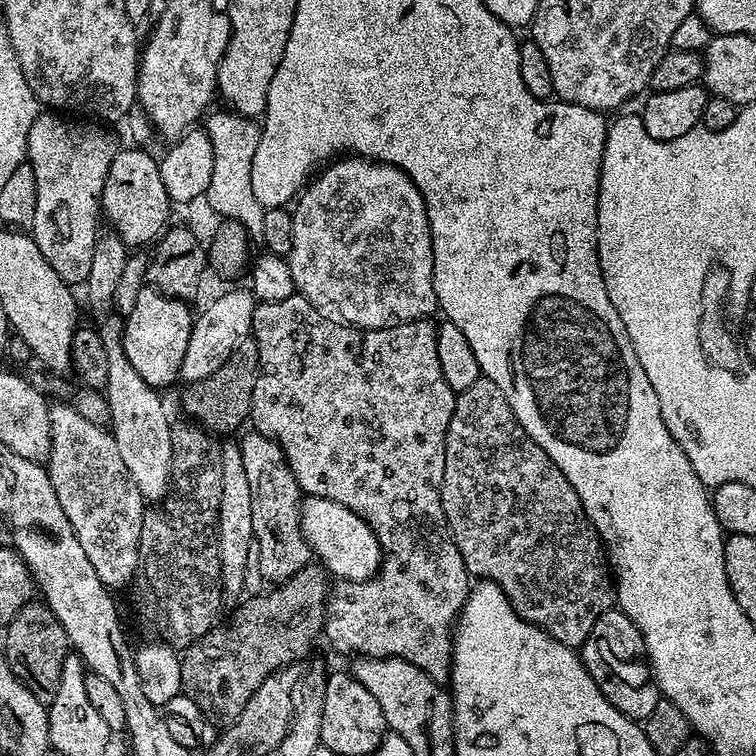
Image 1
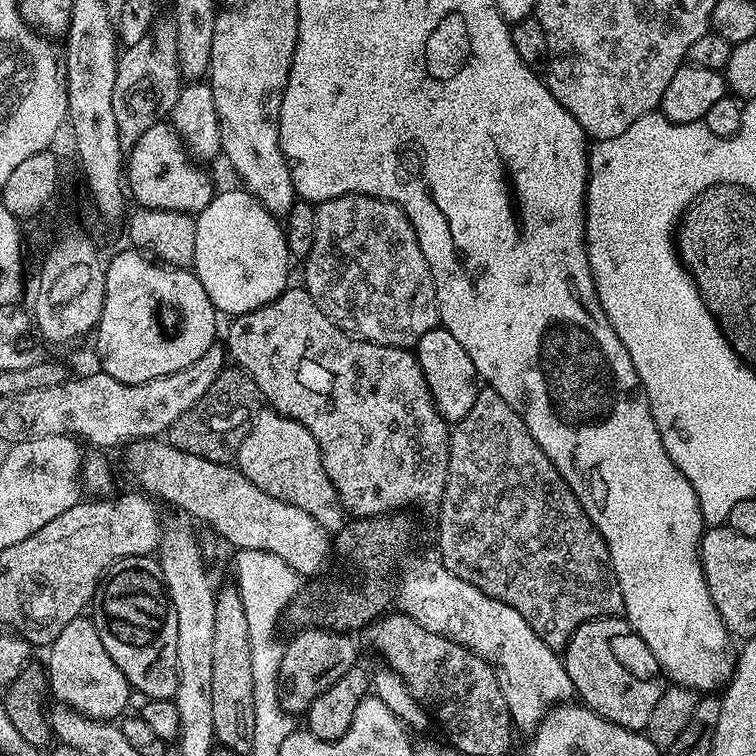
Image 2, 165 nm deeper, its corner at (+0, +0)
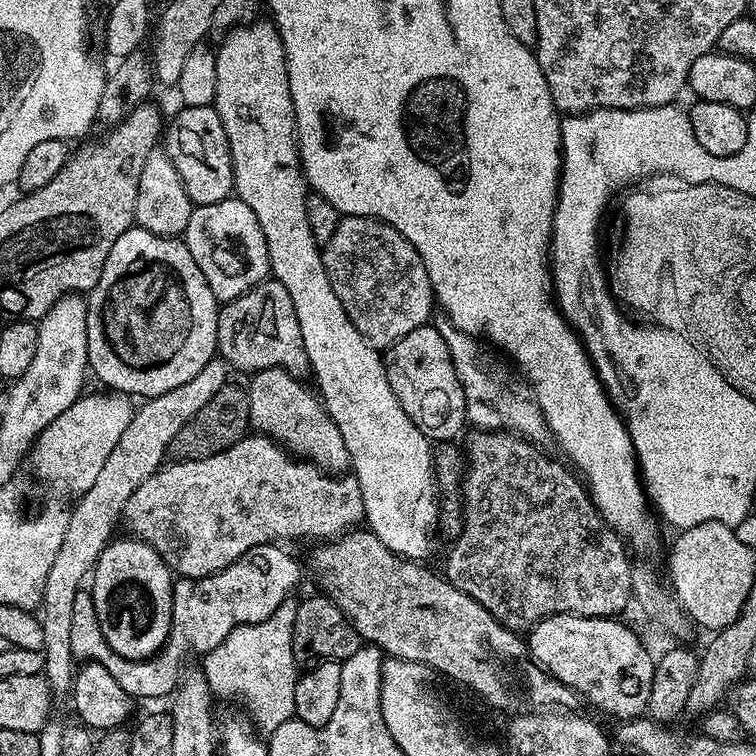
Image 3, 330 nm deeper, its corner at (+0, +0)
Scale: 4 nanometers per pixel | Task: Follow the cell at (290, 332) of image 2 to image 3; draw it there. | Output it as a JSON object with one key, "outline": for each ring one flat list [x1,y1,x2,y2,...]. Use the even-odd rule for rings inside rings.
{"outline":[[265,278,238,298,221,303,216,351,219,359,227,362,235,371,237,368,240,372,248,372,247,374,255,374,267,368,284,368,293,374,307,373,309,366,306,346,302,346,302,329,298,326,294,302,290,302,290,293,286,291,286,286,282,286,282,282,274,278]]}

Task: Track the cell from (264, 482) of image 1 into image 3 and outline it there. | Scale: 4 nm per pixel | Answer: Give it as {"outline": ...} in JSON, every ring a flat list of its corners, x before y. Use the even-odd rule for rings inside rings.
{"outline":[[267,368,255,373,249,380,252,381,246,384,246,391,250,424,257,433,269,436,276,443,283,444,293,456,326,472,344,474,349,471,346,442,342,442,338,426,334,426,319,395,311,387,308,389,299,375,284,368]]}

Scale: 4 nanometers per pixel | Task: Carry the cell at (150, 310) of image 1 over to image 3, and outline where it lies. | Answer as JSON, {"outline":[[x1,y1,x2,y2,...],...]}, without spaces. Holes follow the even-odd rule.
{"outline":[[130,227,118,242,110,249,110,258,106,258,106,266,102,266,102,274,92,291,87,293,88,317,86,318,86,342,88,343,88,367,91,375,101,380,105,389,122,392,133,398,151,398,158,394,166,394,166,390,174,390,174,386,182,386,182,382,190,382,194,374,198,374,217,355,216,335,218,334,218,314,220,304,210,290,198,262,194,262,194,254,190,254,183,239,170,236,150,234,145,228]]}

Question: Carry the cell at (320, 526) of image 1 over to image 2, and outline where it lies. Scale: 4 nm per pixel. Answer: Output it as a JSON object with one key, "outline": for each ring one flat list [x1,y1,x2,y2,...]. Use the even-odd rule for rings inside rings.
{"outline":[[439,559,416,560,409,568,402,569,396,580,396,596,400,599,399,611,411,616,418,626,469,648,493,668,513,725,519,731,521,728,525,734,535,732,553,706,576,696,576,688,570,682,570,674,566,674,561,653,546,646,514,606,506,606,506,602,482,594,478,586,462,582,462,578,450,574]]}

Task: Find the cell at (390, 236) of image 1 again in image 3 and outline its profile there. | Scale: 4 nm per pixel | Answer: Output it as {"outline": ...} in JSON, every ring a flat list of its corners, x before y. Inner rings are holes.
{"outline":[[374,216,343,217,330,242,322,246,322,255,326,278,330,278,330,286,334,286,338,302,342,302,342,310,346,310,350,322,354,322,354,326,377,350,387,350,394,342,398,342,398,338,406,338,410,330,418,330,433,319,434,297,426,266,422,266,418,250,414,250,414,246,410,246,410,242,402,238,394,226,383,224]]}

